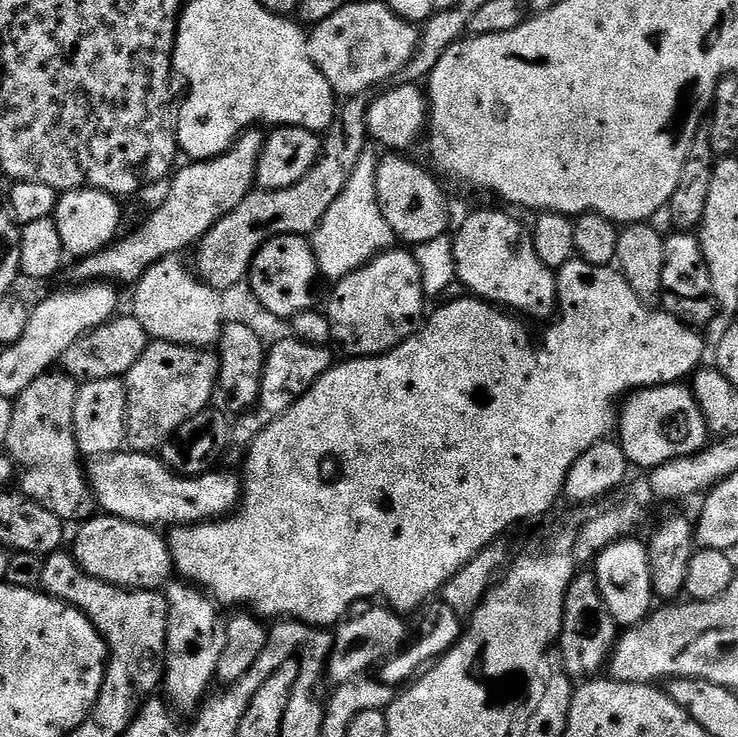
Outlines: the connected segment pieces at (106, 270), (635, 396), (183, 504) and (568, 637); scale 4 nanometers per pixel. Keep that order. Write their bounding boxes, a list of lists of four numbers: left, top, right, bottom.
[[75,130,264,286],[618,382,710,470],[86,450,242,526],[559,571,617,682]]

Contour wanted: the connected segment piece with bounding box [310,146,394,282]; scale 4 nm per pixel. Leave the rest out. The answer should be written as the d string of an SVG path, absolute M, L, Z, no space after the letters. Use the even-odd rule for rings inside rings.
M369 146L362 150L362 158L358 158L358 166L346 182L346 190L334 198L330 210L318 222L318 226L310 234L314 258L320 267L321 277L335 282L346 278L346 274L354 274L362 266L369 264L373 258L393 247L394 237L390 230L390 222L382 214L382 206L378 202L376 189L376 166L378 152Z

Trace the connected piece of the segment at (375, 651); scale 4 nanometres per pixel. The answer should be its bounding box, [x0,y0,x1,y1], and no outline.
[326,606,408,685]

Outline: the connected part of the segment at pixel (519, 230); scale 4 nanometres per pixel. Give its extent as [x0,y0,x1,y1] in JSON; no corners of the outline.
[452,212,558,321]

